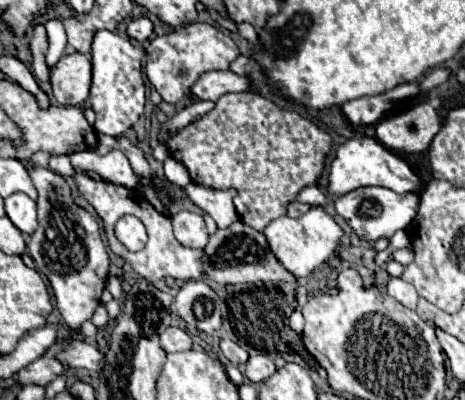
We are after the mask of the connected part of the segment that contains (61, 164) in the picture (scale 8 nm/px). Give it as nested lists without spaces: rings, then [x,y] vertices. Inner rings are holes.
[[[67,155],[52,156],[48,167],[68,179],[74,178],[77,174],[70,164],[69,156]]]

